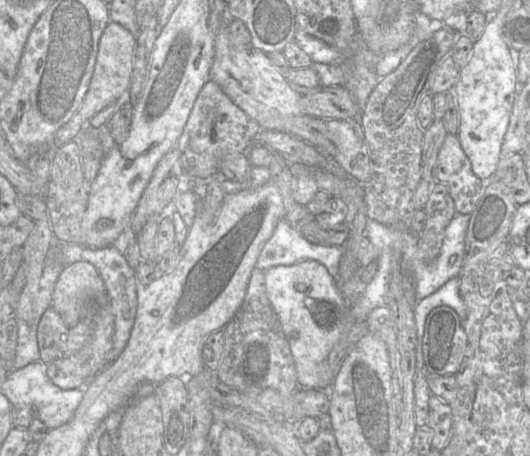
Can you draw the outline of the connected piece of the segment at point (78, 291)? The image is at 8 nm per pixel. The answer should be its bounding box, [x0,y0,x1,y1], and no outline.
[51,261,109,328]

